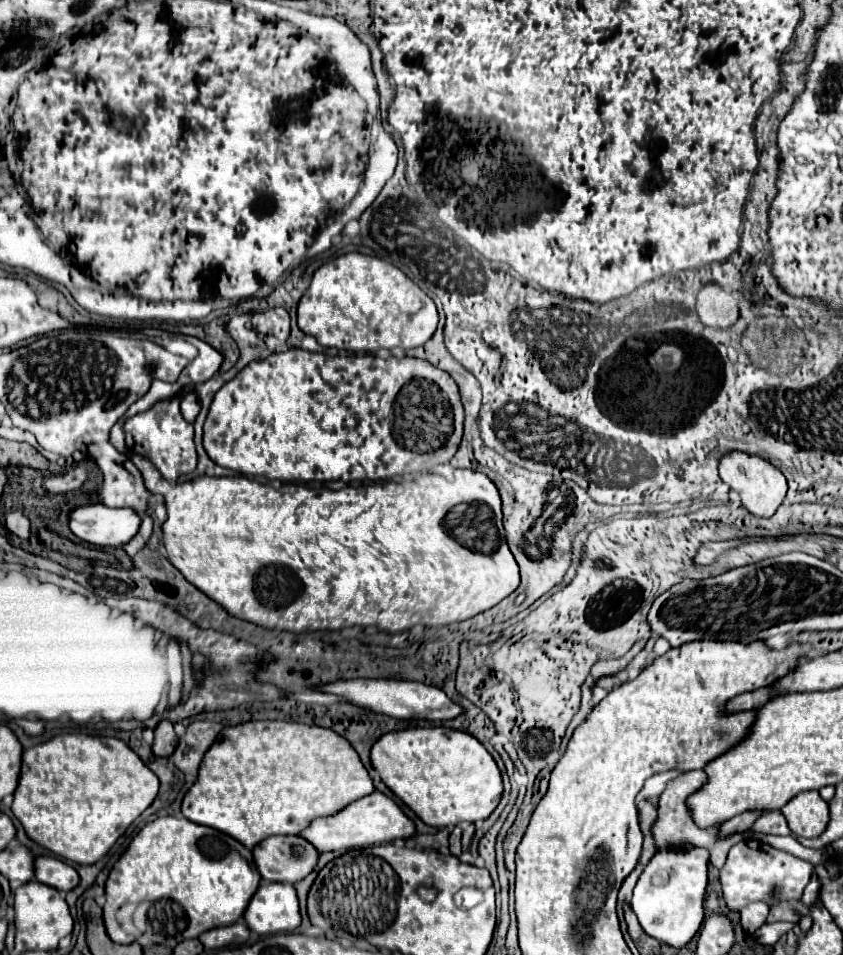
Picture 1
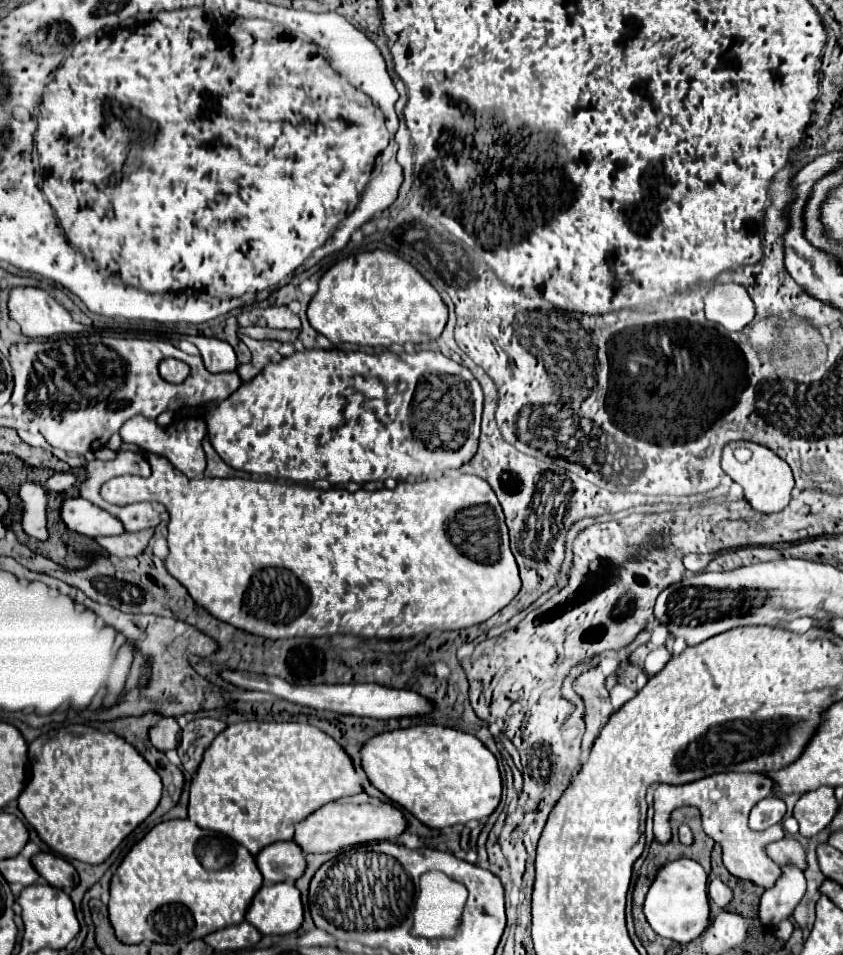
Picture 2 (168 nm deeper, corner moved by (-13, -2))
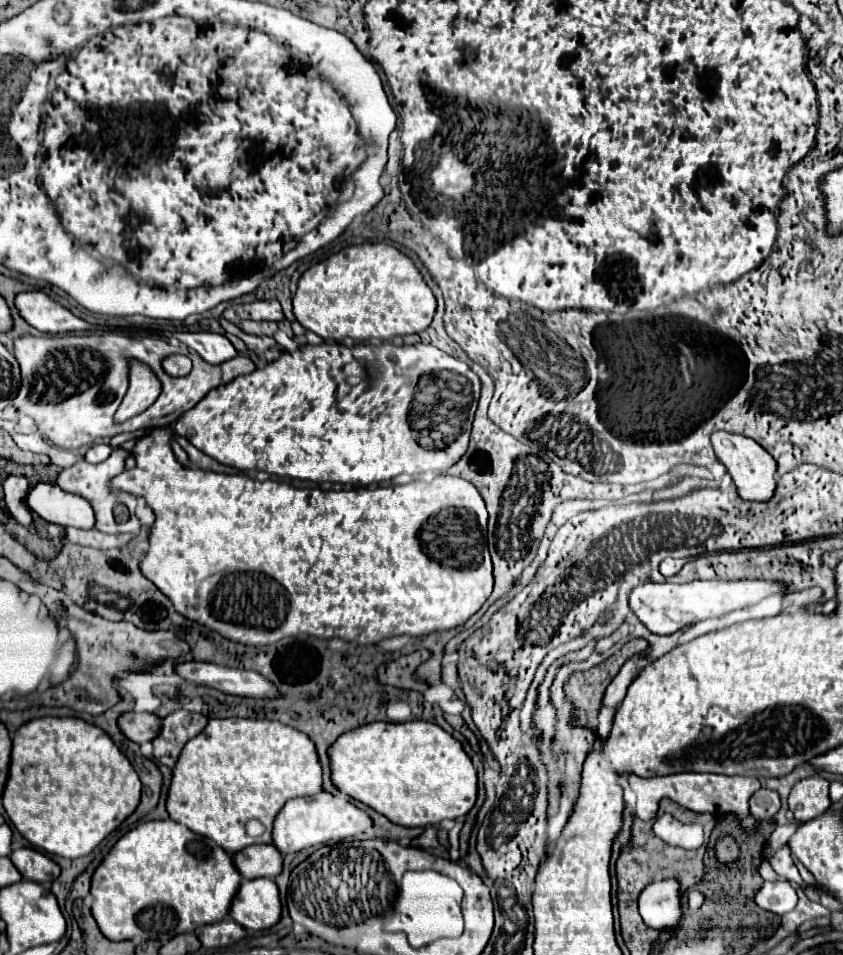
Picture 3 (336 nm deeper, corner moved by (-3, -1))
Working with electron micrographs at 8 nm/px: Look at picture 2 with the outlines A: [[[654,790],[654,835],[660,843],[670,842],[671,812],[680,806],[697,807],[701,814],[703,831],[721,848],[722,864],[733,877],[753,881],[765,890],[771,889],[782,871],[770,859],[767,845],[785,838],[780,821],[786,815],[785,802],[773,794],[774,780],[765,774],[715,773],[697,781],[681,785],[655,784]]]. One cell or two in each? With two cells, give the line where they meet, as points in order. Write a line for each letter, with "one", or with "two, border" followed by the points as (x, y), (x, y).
A: two, border (773, 794), (762, 798), (750, 810), (748, 824), (756, 830), (779, 824)

